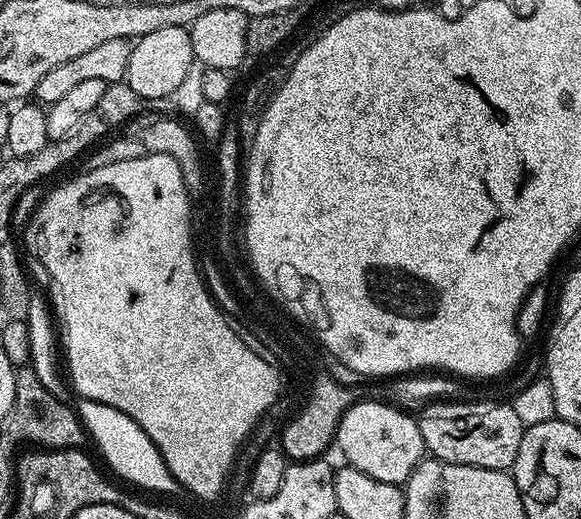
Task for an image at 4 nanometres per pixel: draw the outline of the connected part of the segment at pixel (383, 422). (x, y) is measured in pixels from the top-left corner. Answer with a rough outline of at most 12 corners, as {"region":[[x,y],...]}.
{"region":[[353,403],[336,430],[347,466],[403,485],[425,458],[419,422]]}

